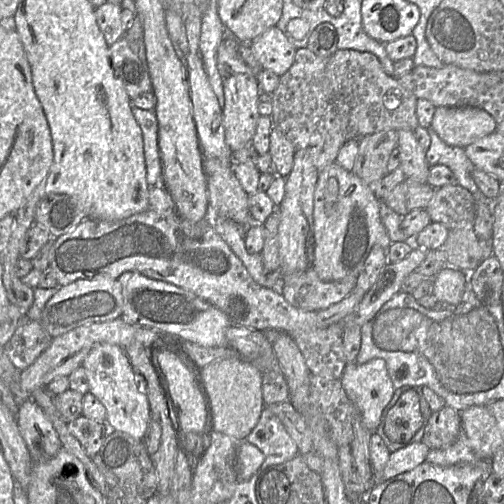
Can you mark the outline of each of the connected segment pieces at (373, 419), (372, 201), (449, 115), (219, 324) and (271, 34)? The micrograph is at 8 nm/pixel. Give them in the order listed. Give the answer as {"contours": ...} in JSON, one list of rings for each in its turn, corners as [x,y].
{"contours":[[[[374,358],[364,364],[350,362],[340,380],[348,398],[357,407],[364,427],[376,433],[395,391],[385,361]]],[[[336,162],[319,170],[314,191],[313,253],[310,267],[325,282],[358,277],[374,246],[388,250],[391,244],[380,217],[382,202],[370,185]]],[[[437,107],[431,127],[446,144],[465,148],[496,132],[498,122],[477,107]]],[[[128,271],[118,278],[124,297],[121,318],[128,324],[159,331],[204,347],[227,347],[226,331],[231,323],[221,310],[208,301],[171,283]]],[[[276,26],[263,32],[249,45],[262,69],[270,70],[278,76],[290,69],[297,52],[285,33]]]]}

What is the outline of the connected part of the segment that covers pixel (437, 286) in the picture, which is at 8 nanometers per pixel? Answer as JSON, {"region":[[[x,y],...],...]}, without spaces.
{"region":[[[444,268],[432,279],[433,296],[452,306],[462,301],[467,276],[458,268]]]}

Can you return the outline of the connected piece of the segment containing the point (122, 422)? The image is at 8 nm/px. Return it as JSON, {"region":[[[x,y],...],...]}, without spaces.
{"region":[[[110,343],[94,346],[82,363],[89,384],[89,391],[104,405],[105,421],[112,430],[143,440],[151,420],[146,394],[139,387],[134,370],[124,348]]]}

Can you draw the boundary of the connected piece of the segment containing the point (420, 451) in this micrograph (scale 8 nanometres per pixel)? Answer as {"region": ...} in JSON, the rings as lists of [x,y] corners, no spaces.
{"region":[[[422,442],[407,445],[392,452],[383,470],[380,481],[386,481],[423,464],[431,450]]]}

